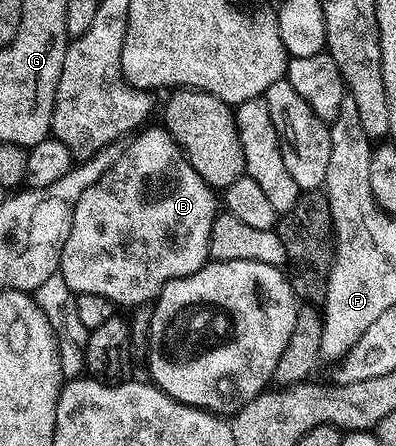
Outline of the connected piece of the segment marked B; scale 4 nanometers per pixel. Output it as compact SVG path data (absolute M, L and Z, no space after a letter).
M158 128L159 130L147 129L140 129L130 139L132 142L123 146L123 154L117 160L117 164L113 164L113 168L109 168L109 172L105 172L101 176L101 180L97 180L97 184L89 184L89 188L85 188L85 192L81 192L81 200L77 200L73 212L73 228L69 228L69 240L65 240L65 248L61 252L61 260L59 261L59 273L62 274L65 284L69 284L69 288L75 295L105 296L119 308L123 308L123 306L134 308L150 303L158 298L165 283L171 281L171 279L184 278L206 266L209 261L207 252L209 232L217 213L217 207L215 207L215 202L217 206L216 191L207 186L205 180L201 180L201 176L197 176L197 172L193 172L189 160L183 155L179 145L171 139L171 135L163 128Z

